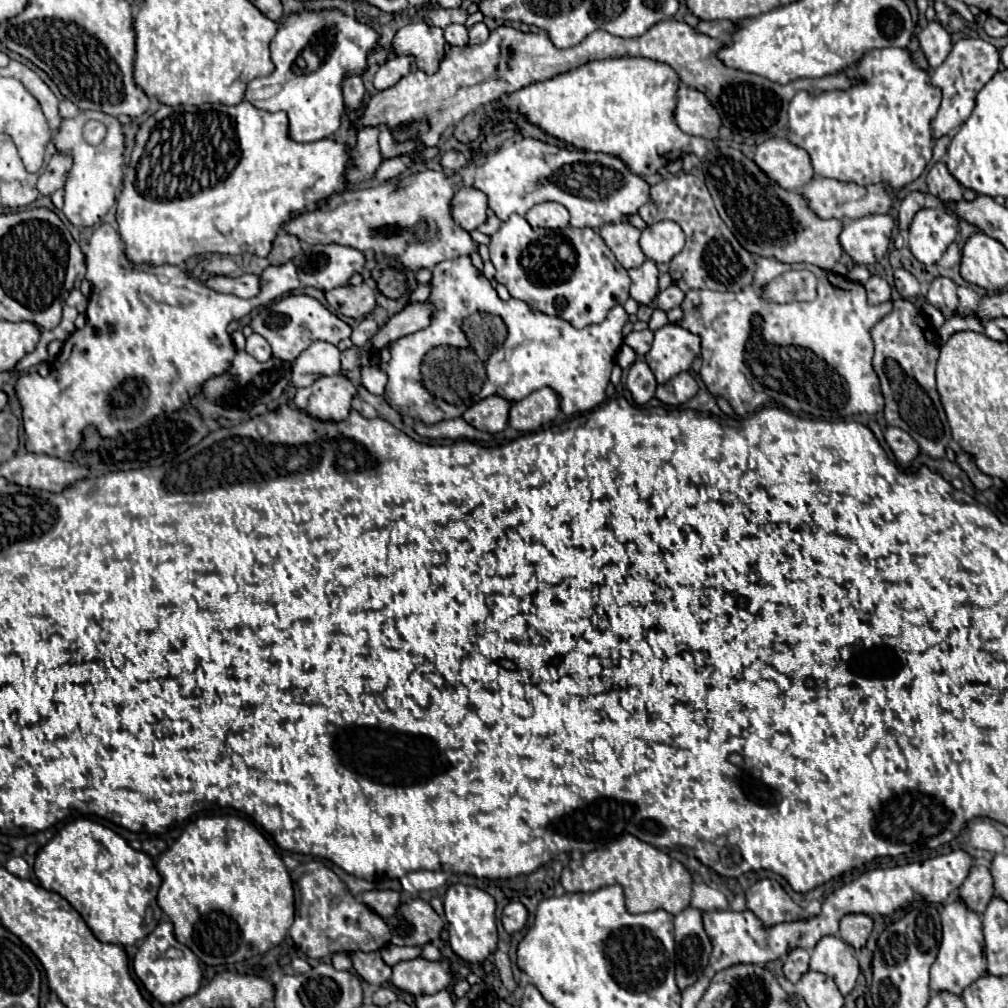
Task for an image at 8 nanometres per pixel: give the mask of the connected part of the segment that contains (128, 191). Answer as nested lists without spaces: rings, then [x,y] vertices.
[[[242,101],[238,105],[220,105],[220,103],[212,103],[212,105],[200,105],[200,107],[168,107],[168,105],[160,105],[158,111],[140,123],[138,133],[136,133],[136,145],[132,149],[130,155],[130,163],[128,163],[128,171],[124,177],[124,189],[118,197],[116,203],[116,221],[118,221],[118,233],[126,243],[126,255],[130,261],[134,263],[150,263],[150,265],[182,265],[192,257],[198,255],[210,255],[210,253],[218,253],[218,255],[244,255],[244,253],[252,253],[258,257],[266,257],[272,249],[272,243],[278,235],[278,231],[282,229],[284,223],[288,223],[290,219],[306,213],[306,211],[316,211],[320,201],[328,201],[334,193],[342,193],[346,191],[350,185],[346,181],[346,173],[348,173],[348,165],[352,163],[352,149],[348,149],[344,143],[338,143],[334,139],[320,139],[320,141],[312,141],[312,143],[296,143],[292,141],[292,137],[288,137],[288,117],[286,113],[268,113],[264,109],[256,109],[250,101]]]

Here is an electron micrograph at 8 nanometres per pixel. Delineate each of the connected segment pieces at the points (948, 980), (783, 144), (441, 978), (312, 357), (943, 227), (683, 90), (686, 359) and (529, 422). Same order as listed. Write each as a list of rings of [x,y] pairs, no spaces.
[[[960,899],[946,903],[942,913],[942,943],[938,949],[938,957],[930,967],[930,985],[932,989],[944,989],[960,995],[972,981],[980,975],[986,975],[986,961],[984,961],[984,935],[982,935],[982,921],[980,917],[968,909]]]
[[[772,137],[756,147],[756,165],[788,191],[802,191],[814,177],[810,157],[786,137]]]
[[[424,957],[400,961],[392,971],[392,985],[410,995],[432,995],[452,983],[450,961],[446,957],[440,961],[428,961]]]
[[[314,341],[296,361],[292,363],[292,385],[308,387],[318,377],[340,373],[340,351],[332,343]]]
[[[944,207],[920,209],[910,225],[910,251],[924,265],[938,263],[956,233],[958,219]]]
[[[680,83],[678,89],[678,107],[674,119],[684,133],[704,139],[718,139],[718,129],[722,125],[720,115],[708,97],[684,83]]]
[[[668,323],[654,331],[654,343],[646,353],[646,363],[652,369],[656,381],[664,383],[676,377],[676,373],[688,371],[698,355],[700,337],[676,323]]]
[[[544,387],[530,393],[522,401],[512,403],[510,427],[522,433],[530,433],[550,423],[558,413],[560,413],[560,397],[556,397],[554,389]]]

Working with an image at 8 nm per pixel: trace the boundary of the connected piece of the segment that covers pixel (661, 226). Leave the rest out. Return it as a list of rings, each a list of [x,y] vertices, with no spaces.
[[[660,221],[642,231],[640,247],[654,263],[670,263],[685,245],[685,234],[678,223]]]

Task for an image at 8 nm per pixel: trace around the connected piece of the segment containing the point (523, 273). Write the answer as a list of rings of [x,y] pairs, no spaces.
[[[512,215],[508,221],[502,223],[498,233],[492,235],[490,259],[496,267],[496,281],[502,283],[514,299],[532,305],[540,313],[560,317],[576,329],[584,329],[588,325],[604,321],[614,305],[624,305],[624,301],[628,299],[628,271],[616,261],[614,253],[608,249],[600,233],[592,229],[532,229],[524,217]]]

